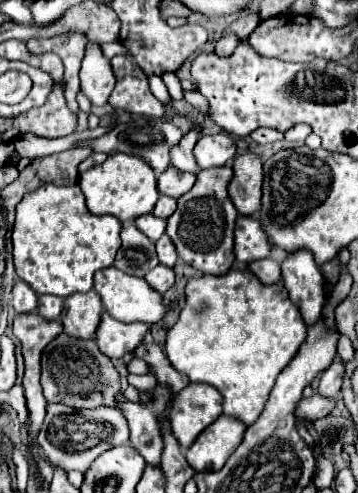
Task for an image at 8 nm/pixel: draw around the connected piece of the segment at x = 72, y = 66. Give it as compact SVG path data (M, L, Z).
M71 33L71 35L59 35L53 39L31 39L27 43L27 49L31 55L43 55L43 53L55 53L61 57L63 65L65 65L65 99L67 99L67 107L71 109L71 113L79 113L79 105L77 105L77 91L79 91L79 69L81 69L81 59L85 55L85 45L87 39L83 39L79 33Z

